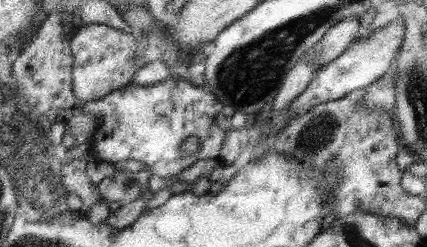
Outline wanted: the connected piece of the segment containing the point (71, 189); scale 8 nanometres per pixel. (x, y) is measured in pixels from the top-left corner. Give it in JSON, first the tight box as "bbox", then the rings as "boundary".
{"bbox":[60,159,100,217],"boundary":[[[84,159],[64,164],[60,169],[60,183],[64,191],[76,195],[82,202],[81,208],[73,214],[84,217],[88,206],[99,200],[100,195],[86,175],[87,162]]]}

